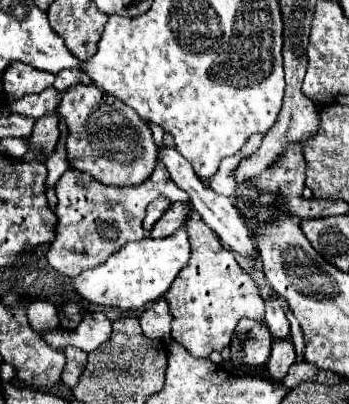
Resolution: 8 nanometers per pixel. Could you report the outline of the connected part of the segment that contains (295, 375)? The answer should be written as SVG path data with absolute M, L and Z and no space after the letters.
M295 362L291 368L289 368L289 374L283 378L281 384L285 384L287 388L295 388L299 386L301 382L307 382L307 380L315 380L317 376L321 376L319 382L327 382L331 372L323 372L319 370L317 366L311 366L309 362Z

